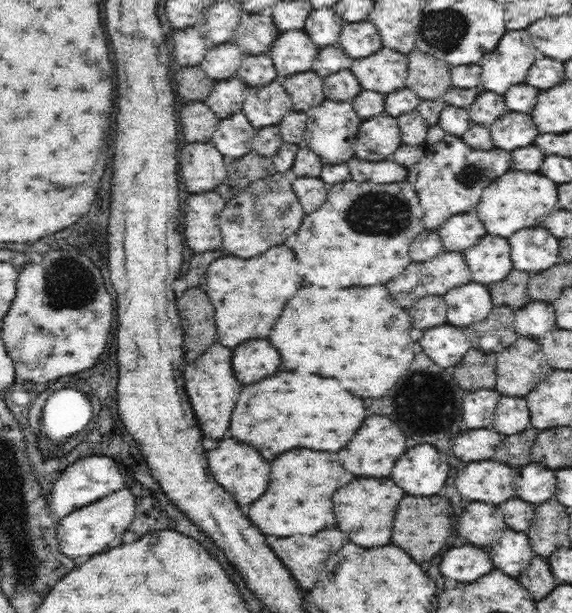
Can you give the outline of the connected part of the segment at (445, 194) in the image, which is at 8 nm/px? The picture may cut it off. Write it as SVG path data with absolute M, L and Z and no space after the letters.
M446 134L430 156L420 161L412 172L412 180L424 210L425 229L437 231L454 214L474 212L481 191L513 167L511 151L494 146L488 151L470 147L462 137Z

